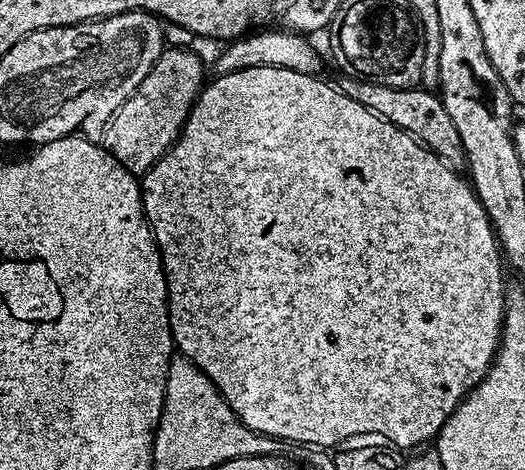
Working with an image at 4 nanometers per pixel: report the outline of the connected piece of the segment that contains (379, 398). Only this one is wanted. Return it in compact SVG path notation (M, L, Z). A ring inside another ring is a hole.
M264 66L264 67L263 67L263 68L249 68L249 69L248 69L248 70L240 70L240 71L239 71L239 72L229 72L229 73L228 73L228 74L224 74L224 75L223 75L223 76L220 76L220 75L215 75L215 76L214 76L214 77L213 77L213 79L214 79L214 81L212 81L212 82L211 82L211 84L210 84L210 81L209 81L209 83L207 83L207 84L206 84L206 85L205 85L205 87L203 87L203 89L202 89L202 91L201 91L201 92L199 92L199 93L198 93L198 99L197 99L197 100L195 100L195 102L194 102L194 105L192 105L192 106L191 106L191 107L190 107L190 113L189 113L189 114L188 114L188 118L187 118L187 119L186 119L186 125L185 125L185 126L184 126L184 127L182 127L182 132L181 132L181 133L180 133L180 134L179 134L179 136L178 136L178 139L177 139L177 140L175 140L175 142L174 142L174 144L173 144L173 146L171 146L171 147L170 147L170 148L169 148L169 149L168 149L168 151L167 151L167 152L165 152L165 153L164 153L164 155L163 155L163 156L161 156L161 158L160 158L160 159L158 159L158 160L157 160L157 161L156 161L156 162L155 162L155 164L153 164L153 166L152 166L152 167L151 167L151 168L149 168L149 169L148 169L148 171L146 171L146 172L144 172L144 173L141 173L141 176L140 176L140 187L141 187L141 189L142 189L142 209L144 209L144 210L145 210L145 211L146 211L146 221L148 221L148 223L150 223L150 231L151 231L151 232L153 232L153 234L154 234L154 240L155 240L155 242L156 242L156 243L158 243L158 253L159 253L159 254L161 254L161 255L162 255L162 268L163 268L163 270L165 270L165 272L166 272L166 303L167 303L167 305L168 305L168 307L169 307L169 309L170 309L170 334L171 334L171 336L173 336L173 337L174 337L174 347L175 347L175 349L177 349L177 351L178 351L178 352L179 352L179 353L181 353L181 355L183 355L183 356L187 356L187 358L189 358L189 359L190 359L190 361L192 361L192 362L193 362L193 364L194 364L194 365L196 365L196 366L197 366L197 367L198 367L198 369L200 369L200 371L202 371L202 373L203 373L203 374L205 374L205 376L207 376L207 377L208 377L208 379L210 379L210 381L212 381L212 382L213 382L213 384L215 384L215 385L216 385L216 387L217 387L217 388L218 388L218 393L219 393L219 394L220 394L220 395L222 395L222 397L223 397L223 398L225 398L225 399L226 399L226 401L227 401L227 402L228 402L228 406L229 406L229 407L230 407L230 409L231 409L231 410L232 410L232 411L233 411L233 412L234 412L234 413L235 413L235 414L237 414L237 415L238 415L238 417L239 417L239 418L240 418L240 422L244 422L244 426L248 426L248 427L249 427L249 428L250 428L250 429L251 429L251 430L252 430L252 431L254 431L254 432L258 432L258 433L260 433L260 434L261 434L261 436L272 436L272 437L274 437L274 439L275 439L275 440L281 440L281 441L283 441L283 442L289 442L289 440L291 440L291 442L292 442L292 443L294 443L294 444L310 444L310 445L306 445L306 446L313 446L313 447L314 447L314 448L315 448L315 449L318 449L318 450L330 450L330 449L333 449L333 448L334 448L334 447L335 447L335 446L340 446L340 445L341 445L341 444L343 444L343 442L345 442L345 440L347 440L347 439L348 439L348 438L352 438L352 437L353 437L353 436L355 436L355 435L356 435L356 434L384 434L384 438L392 438L392 442L393 442L393 443L394 443L394 445L395 445L395 446L397 446L397 447L398 447L398 448L400 448L400 449L403 449L403 450L409 450L409 448L414 448L414 447L415 447L415 448L414 448L414 449L417 449L417 448L418 448L418 447L419 447L419 446L426 446L426 445L429 445L429 444L426 444L426 443L428 443L428 442L429 442L429 440L430 440L430 443L431 443L431 441L433 441L433 440L434 440L434 439L435 439L435 437L437 437L437 434L438 434L438 431L439 431L439 430L441 430L441 428L442 428L442 427L443 427L443 426L444 426L444 422L445 422L445 421L446 421L446 419L447 419L447 418L449 418L449 417L450 417L450 415L451 415L451 414L453 414L453 413L454 413L454 411L455 411L455 410L456 410L456 406L457 406L457 405L458 405L458 403L460 403L460 401L462 401L462 399L464 399L464 397L465 397L465 396L466 396L466 395L467 395L467 394L468 394L468 393L470 393L470 392L471 392L471 391L472 391L472 389L474 389L474 387L475 387L475 386L477 386L477 385L478 385L478 384L479 384L479 383L480 383L480 381L481 381L481 380L482 380L482 379L483 379L483 378L485 378L485 377L486 377L486 372L487 372L487 370L489 370L489 369L490 369L490 363L491 363L491 362L493 362L493 360L494 360L494 354L495 354L495 352L497 352L497 350L498 350L498 338L499 338L499 336L501 336L501 334L502 334L502 313L503 313L503 312L505 312L505 310L506 310L506 298L507 298L507 295L508 295L508 287L507 287L507 288L506 288L506 284L505 284L505 282L504 282L504 281L502 281L502 266L503 266L503 268L504 268L504 256L503 256L503 254L502 254L502 252L501 252L501 251L500 251L500 249L499 249L499 246L498 246L498 238L497 238L497 236L495 236L495 234L494 234L494 227L492 227L492 226L491 226L491 225L490 225L490 219L489 219L489 218L488 218L488 214L487 214L487 213L486 213L486 208L485 208L485 206L483 206L483 205L482 205L482 203L480 203L480 201L478 201L478 196L477 196L477 195L476 195L476 194L475 194L475 192L474 192L474 190L473 190L473 187L471 187L471 185L470 185L470 184L469 184L469 183L467 183L467 181L466 181L466 180L465 180L465 179L463 179L463 177L462 177L462 180L463 180L463 181L462 181L462 180L461 180L461 178L460 178L460 177L458 177L458 176L457 176L457 174L456 174L456 173L454 173L454 172L457 172L457 171L455 171L455 169L454 169L454 168L453 168L453 167L451 167L451 165L449 165L449 164L447 164L447 163L446 163L446 161L445 161L445 160L442 160L442 159L441 159L441 158L439 158L439 156L438 156L438 155L437 155L437 154L436 154L436 153L434 153L434 152L429 152L429 150L428 150L428 149L427 149L427 148L426 148L426 147L424 147L424 146L423 146L423 144L420 144L420 143L418 143L418 141L417 141L417 140L415 140L415 139L414 139L414 137L412 137L412 136L409 136L409 134L408 134L408 133L407 133L407 132L405 132L405 131L404 131L404 129L402 129L402 128L398 128L398 127L397 127L397 126L396 126L396 125L394 125L394 124L393 124L393 123L392 123L392 122L388 122L388 121L387 121L387 120L386 120L386 119L384 119L384 118L383 118L383 117L382 117L382 116L378 116L378 115L376 115L376 113L374 113L374 111L372 111L372 109L371 109L371 108L365 108L365 107L364 107L364 106L360 106L360 102L356 102L356 101L355 101L355 100L353 100L353 99L352 99L352 98L348 98L348 97L347 97L347 96L345 96L345 94L343 94L343 92L342 92L342 89L341 89L341 87L338 87L338 86L335 86L335 85L334 85L334 88L333 88L333 86L332 86L332 85L330 85L330 84L325 84L325 82L324 82L324 81L322 81L322 80L318 80L318 79L319 79L319 77L318 77L318 76L317 76L317 75L313 75L313 76L309 76L309 75L308 75L308 74L296 74L296 70L284 70L284 69L283 69L283 68L273 68L273 67L272 67L272 66Z

